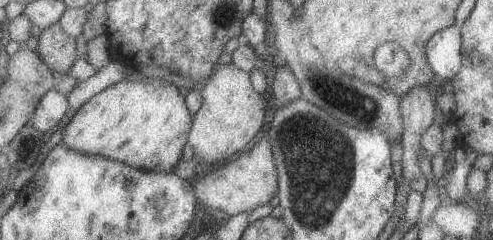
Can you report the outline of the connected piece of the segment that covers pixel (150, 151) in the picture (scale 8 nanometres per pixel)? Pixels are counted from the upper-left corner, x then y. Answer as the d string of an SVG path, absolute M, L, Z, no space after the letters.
M133 77L89 98L65 126L60 143L133 168L171 173L183 157L193 118L177 86L158 78Z

